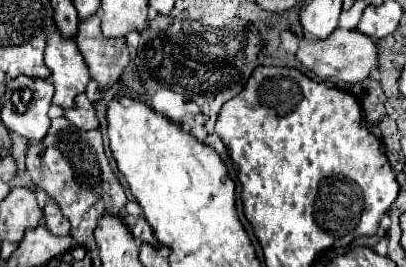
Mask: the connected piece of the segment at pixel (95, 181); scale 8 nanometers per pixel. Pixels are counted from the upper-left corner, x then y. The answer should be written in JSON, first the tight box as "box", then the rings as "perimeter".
{"box":[26,117,126,251],"perimeter":[[[66,117],[52,119],[48,135],[40,143],[28,143],[26,169],[34,185],[44,189],[72,223],[72,239],[88,251],[92,251],[92,235],[98,219],[104,213],[120,213],[126,203],[126,193],[104,155],[102,133],[98,129],[82,131]]]}

